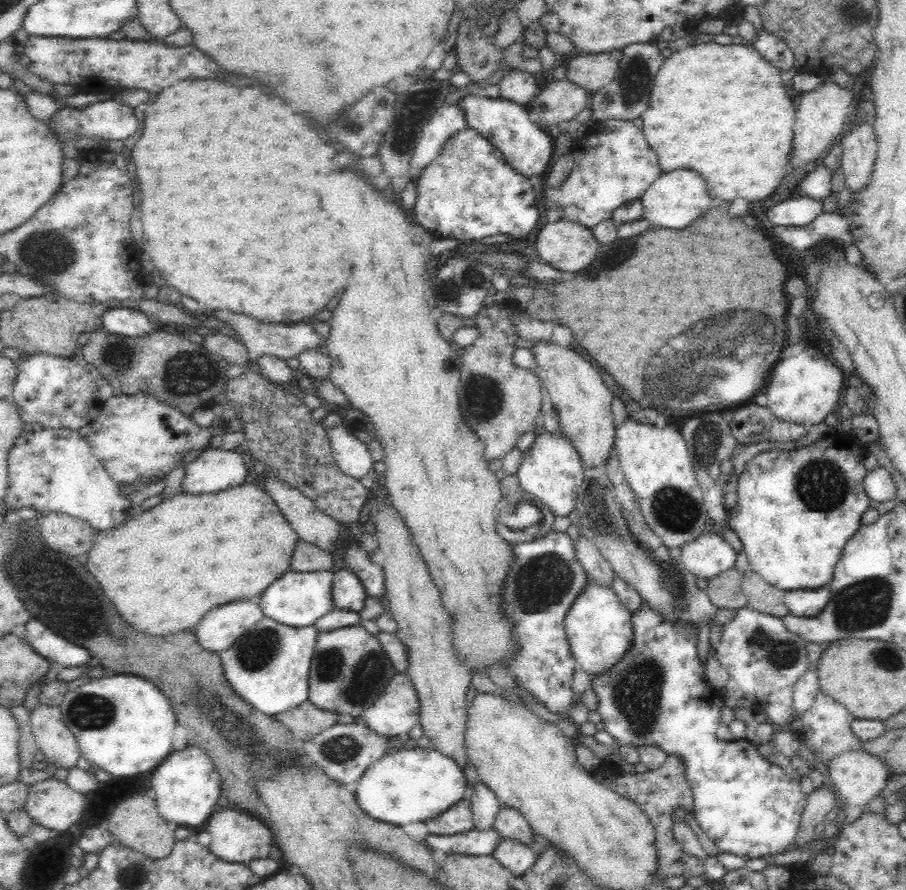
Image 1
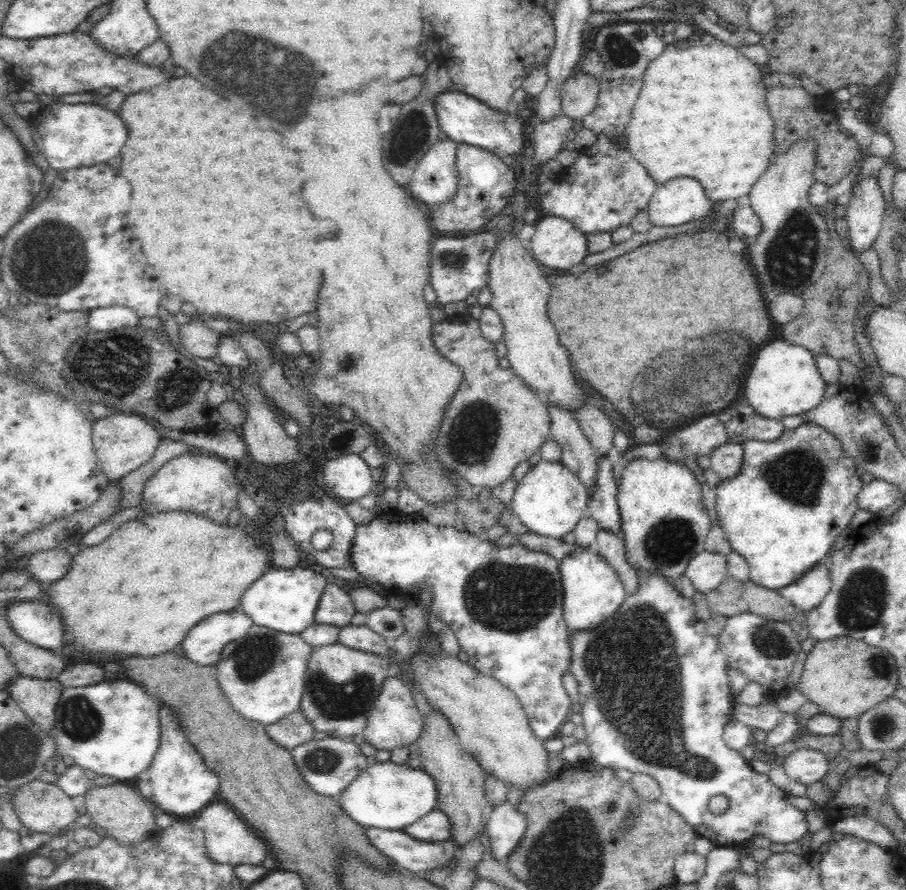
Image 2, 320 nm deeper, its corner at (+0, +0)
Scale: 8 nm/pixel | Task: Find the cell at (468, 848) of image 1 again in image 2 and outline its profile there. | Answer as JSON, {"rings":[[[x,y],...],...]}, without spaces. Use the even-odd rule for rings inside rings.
{"rings":[[[364,828],[364,833],[373,847],[390,859],[402,871],[428,872],[450,864],[457,849],[454,841],[420,841],[403,830]]]}

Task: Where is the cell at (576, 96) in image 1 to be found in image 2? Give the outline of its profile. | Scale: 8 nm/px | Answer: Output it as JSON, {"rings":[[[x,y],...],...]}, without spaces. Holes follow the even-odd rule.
{"rings":[[[558,115],[549,121],[542,121],[534,131],[534,159],[532,162],[538,167],[545,166],[551,159],[556,159],[558,153],[564,149],[566,133],[576,128],[578,123],[566,115]]]}

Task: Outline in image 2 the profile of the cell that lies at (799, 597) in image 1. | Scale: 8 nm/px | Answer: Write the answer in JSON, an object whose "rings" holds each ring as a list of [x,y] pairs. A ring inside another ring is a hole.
{"rings":[[[822,562],[814,564],[798,580],[794,580],[777,591],[801,611],[816,608],[831,589],[831,578],[827,566]]]}

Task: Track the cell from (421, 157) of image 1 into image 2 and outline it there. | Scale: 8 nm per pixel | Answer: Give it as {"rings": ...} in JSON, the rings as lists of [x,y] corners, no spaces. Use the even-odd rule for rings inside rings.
{"rings":[[[446,139],[433,144],[425,153],[412,176],[412,181],[406,186],[411,197],[421,202],[427,211],[437,209],[442,204],[448,204],[458,192],[458,166],[456,163],[457,143]]]}

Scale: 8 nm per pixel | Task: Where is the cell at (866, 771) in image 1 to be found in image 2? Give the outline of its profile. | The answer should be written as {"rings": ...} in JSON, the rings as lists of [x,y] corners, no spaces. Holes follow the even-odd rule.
{"rings":[[[800,747],[784,758],[784,773],[792,783],[810,785],[820,781],[828,772],[829,759],[824,754]]]}

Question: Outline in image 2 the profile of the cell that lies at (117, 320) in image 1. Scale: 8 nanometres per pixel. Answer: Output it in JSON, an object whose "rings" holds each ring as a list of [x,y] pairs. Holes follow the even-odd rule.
{"rings":[[[110,306],[88,312],[87,325],[93,331],[111,331],[119,328],[132,327],[142,321],[130,308],[122,306]]]}

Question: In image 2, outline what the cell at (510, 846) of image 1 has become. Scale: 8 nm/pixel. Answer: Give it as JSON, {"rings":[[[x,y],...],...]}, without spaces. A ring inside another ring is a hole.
{"rings":[[[507,800],[492,806],[485,828],[492,846],[493,858],[500,862],[508,860],[526,827],[525,816]]]}

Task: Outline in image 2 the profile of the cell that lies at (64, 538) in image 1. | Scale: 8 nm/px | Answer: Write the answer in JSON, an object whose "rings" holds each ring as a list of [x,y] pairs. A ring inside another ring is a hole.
{"rings":[[[64,549],[37,551],[28,557],[26,571],[34,580],[48,584],[60,580],[70,570],[71,557]]]}

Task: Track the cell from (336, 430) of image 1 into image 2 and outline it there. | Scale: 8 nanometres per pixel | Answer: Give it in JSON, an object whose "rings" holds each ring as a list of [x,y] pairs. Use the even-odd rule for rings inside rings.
{"rings":[[[346,453],[333,459],[327,459],[324,468],[324,486],[334,492],[338,498],[357,502],[362,496],[375,493],[378,486],[372,481],[370,466],[359,454]]]}

